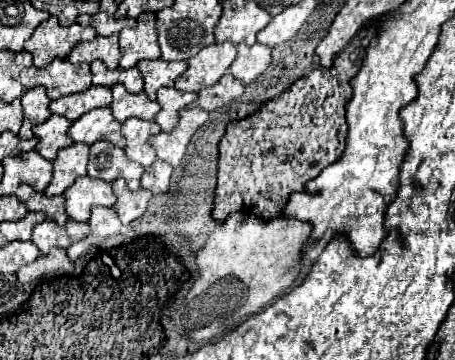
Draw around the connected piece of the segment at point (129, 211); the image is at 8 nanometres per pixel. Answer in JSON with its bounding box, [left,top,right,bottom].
[112,179,148,225]

